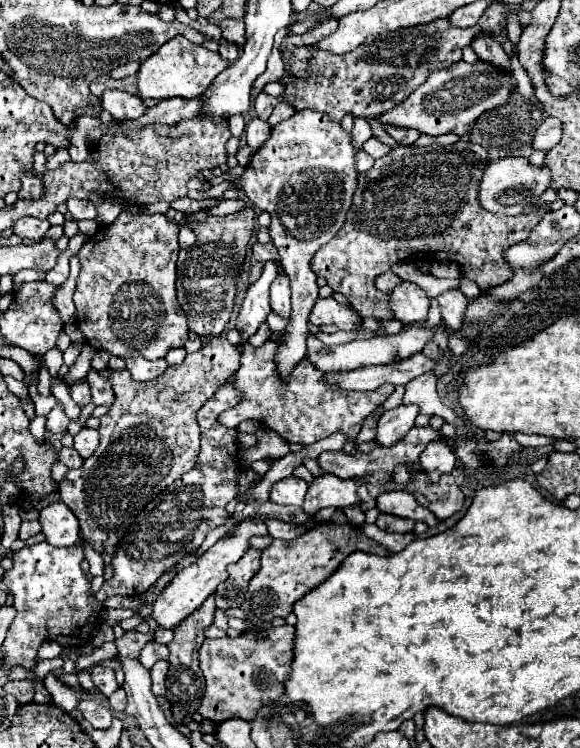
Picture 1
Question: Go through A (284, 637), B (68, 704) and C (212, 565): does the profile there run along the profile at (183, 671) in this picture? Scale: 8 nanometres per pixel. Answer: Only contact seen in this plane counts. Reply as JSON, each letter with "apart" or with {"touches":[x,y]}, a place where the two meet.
{"A":{"touches":[202,672]},"B":"apart","C":{"touches":[193,611]}}

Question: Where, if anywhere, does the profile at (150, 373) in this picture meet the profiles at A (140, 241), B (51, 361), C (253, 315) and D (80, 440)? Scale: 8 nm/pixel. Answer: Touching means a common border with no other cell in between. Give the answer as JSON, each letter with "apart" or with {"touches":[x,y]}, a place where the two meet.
{"A":{"touches":[145,357]},"B":"apart","C":"apart","D":"apart"}

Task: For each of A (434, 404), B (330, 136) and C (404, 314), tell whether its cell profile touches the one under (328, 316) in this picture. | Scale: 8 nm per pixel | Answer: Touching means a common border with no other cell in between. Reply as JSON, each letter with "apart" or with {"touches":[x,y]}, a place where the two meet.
{"A":"apart","B":{"touches":[312,309]},"C":"apart"}

